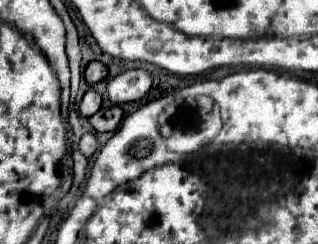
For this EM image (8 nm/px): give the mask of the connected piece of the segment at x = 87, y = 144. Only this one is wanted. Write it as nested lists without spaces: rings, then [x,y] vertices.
[[[83,134],[83,138],[79,140],[79,152],[83,156],[91,156],[97,150],[97,140],[93,134]]]

